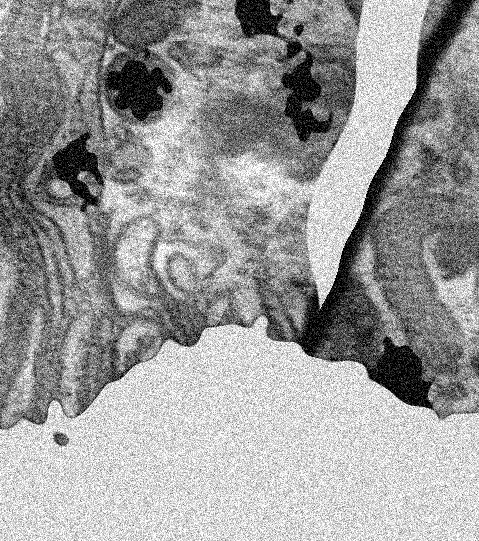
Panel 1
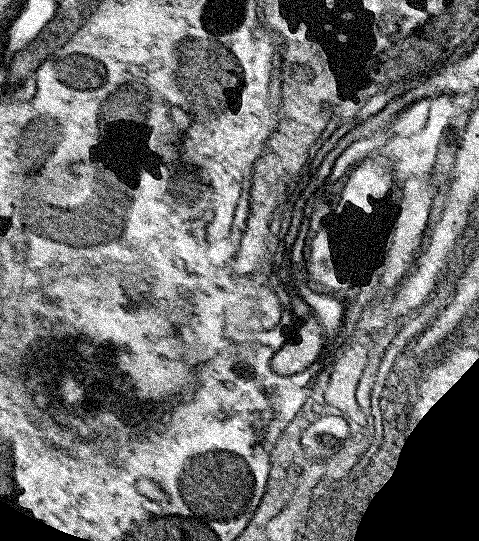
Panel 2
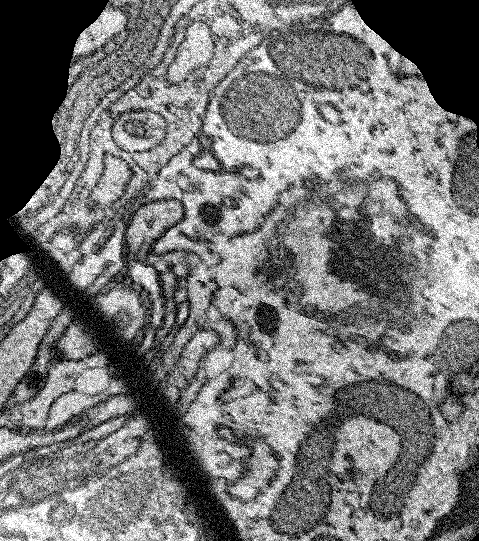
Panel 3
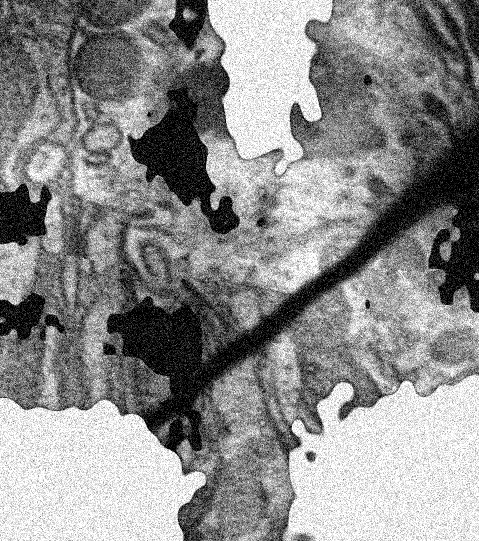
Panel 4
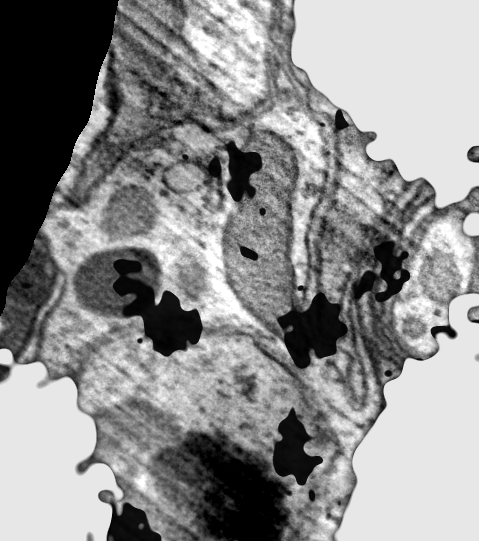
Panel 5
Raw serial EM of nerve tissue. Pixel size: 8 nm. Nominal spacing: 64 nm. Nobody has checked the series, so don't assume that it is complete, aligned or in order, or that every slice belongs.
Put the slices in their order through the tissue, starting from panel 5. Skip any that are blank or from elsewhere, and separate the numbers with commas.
5, 4, 1, 2, 3

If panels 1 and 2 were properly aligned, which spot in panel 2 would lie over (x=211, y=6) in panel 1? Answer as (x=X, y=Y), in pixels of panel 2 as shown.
(x=118, y=526)

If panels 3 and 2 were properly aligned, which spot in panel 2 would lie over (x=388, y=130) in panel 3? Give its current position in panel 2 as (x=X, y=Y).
(x=88, y=486)

